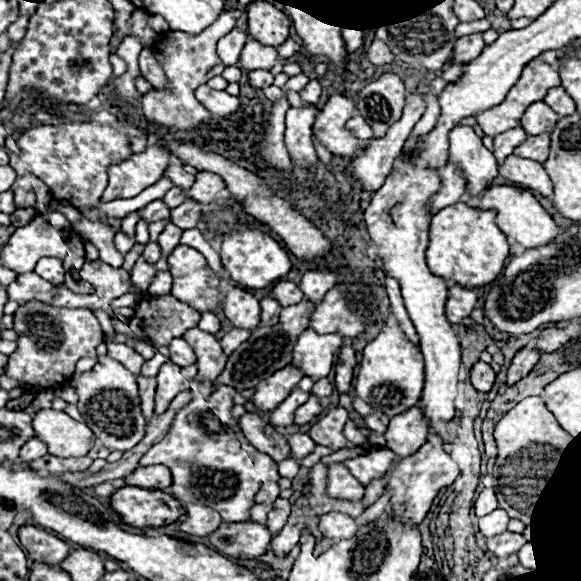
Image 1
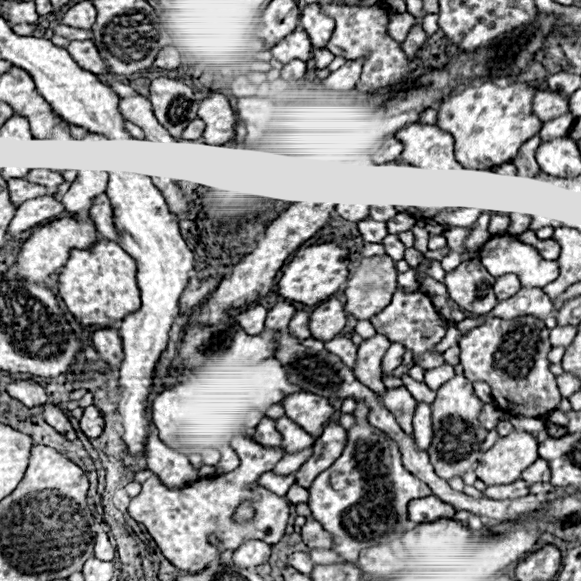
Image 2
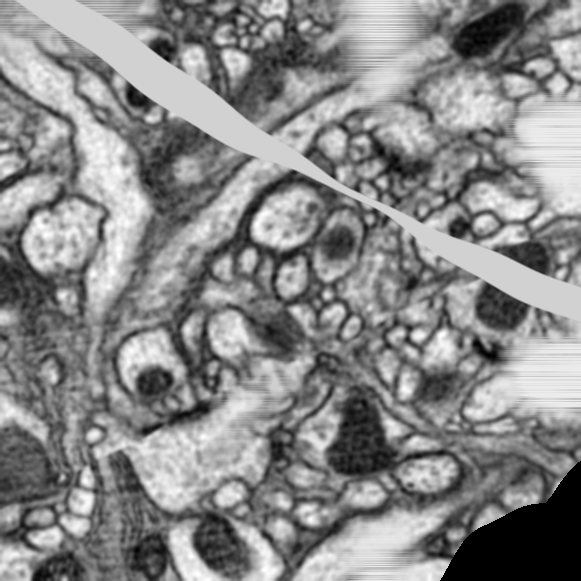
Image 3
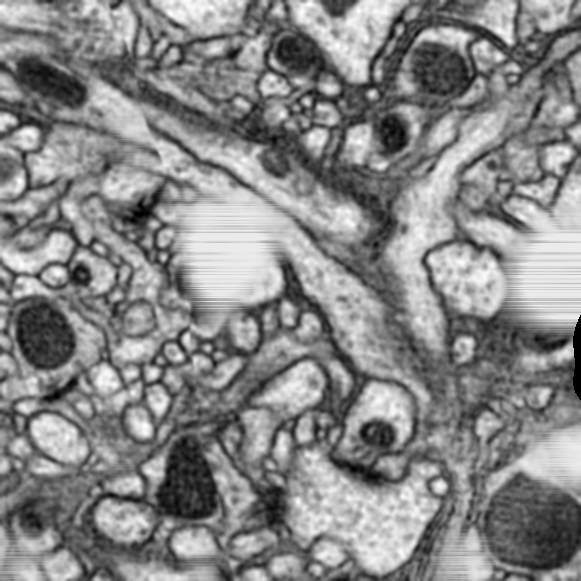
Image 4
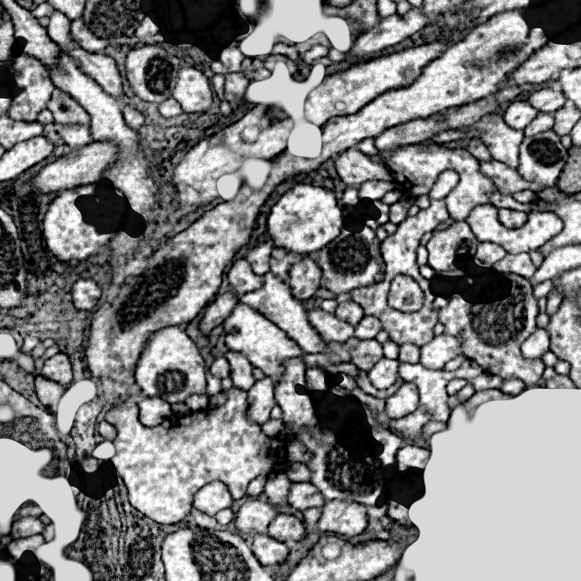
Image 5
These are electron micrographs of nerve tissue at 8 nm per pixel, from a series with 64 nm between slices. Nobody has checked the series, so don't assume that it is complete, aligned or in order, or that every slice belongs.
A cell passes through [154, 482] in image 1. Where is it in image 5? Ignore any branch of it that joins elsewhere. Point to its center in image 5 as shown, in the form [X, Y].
[411, 459]

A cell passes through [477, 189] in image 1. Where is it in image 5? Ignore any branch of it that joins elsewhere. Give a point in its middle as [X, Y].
[63, 108]

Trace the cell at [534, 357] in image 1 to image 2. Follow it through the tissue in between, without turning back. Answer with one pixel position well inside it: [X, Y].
[54, 415]

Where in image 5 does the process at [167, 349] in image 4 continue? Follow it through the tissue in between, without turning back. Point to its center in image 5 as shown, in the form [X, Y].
[370, 326]

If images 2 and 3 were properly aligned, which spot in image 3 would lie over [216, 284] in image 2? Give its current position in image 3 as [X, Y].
[183, 226]

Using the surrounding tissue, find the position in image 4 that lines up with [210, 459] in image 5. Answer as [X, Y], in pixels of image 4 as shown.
[335, 512]

